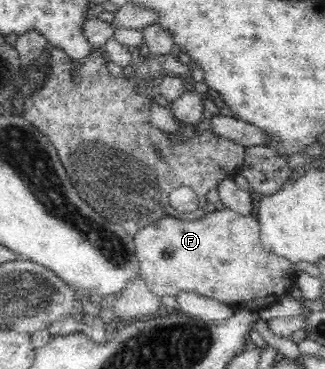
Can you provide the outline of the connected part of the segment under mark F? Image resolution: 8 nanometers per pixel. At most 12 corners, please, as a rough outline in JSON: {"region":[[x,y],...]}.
{"region":[[231,208],[134,235],[159,299],[196,293],[257,316],[299,270]]}

